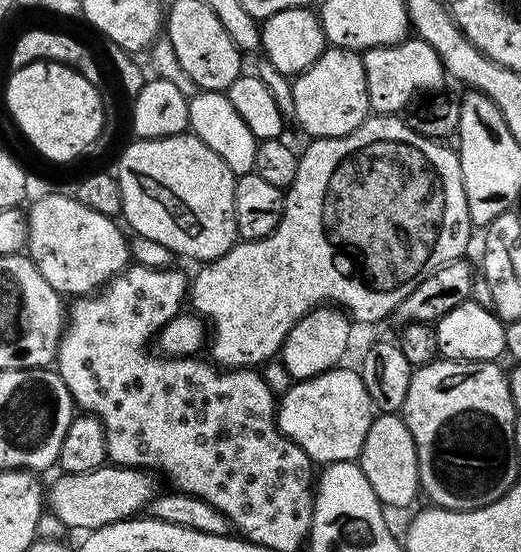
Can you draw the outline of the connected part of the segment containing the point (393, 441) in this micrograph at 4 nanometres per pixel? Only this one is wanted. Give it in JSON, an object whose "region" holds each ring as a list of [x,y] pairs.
{"region":[[[377,413],[370,424],[370,432],[366,432],[366,444],[362,444],[362,452],[358,464],[370,480],[370,488],[374,488],[374,496],[388,508],[391,506],[408,506],[421,493],[420,469],[418,468],[418,452],[414,444],[414,436],[410,436],[410,428],[406,428],[403,417],[399,413]]]}

